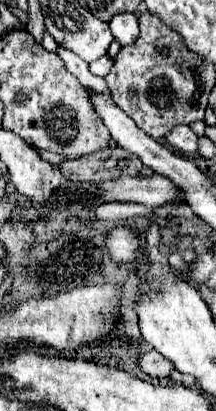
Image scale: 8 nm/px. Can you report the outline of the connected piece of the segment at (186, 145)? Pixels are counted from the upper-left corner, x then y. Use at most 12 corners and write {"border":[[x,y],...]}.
{"border":[[176,126],[168,146],[196,154],[198,136],[190,126]]}

